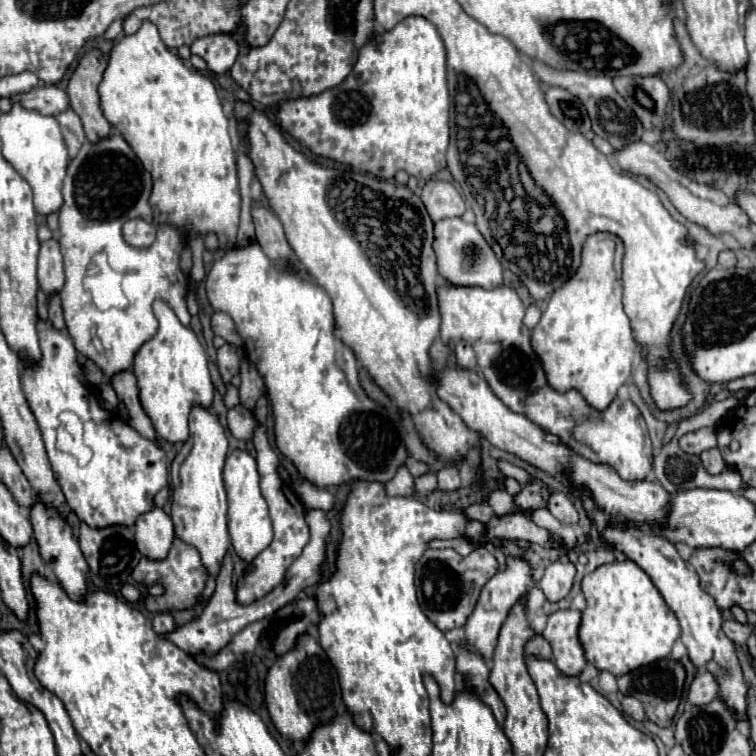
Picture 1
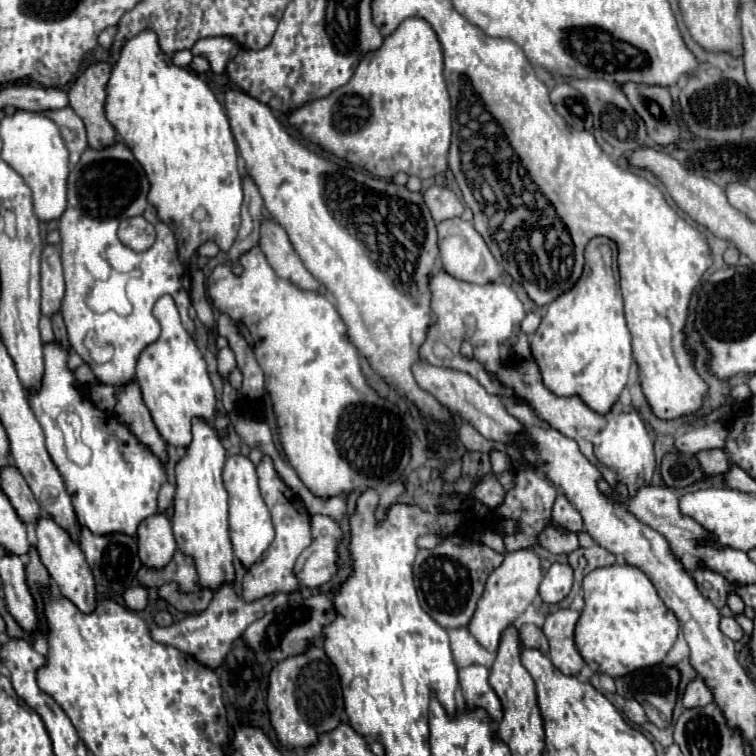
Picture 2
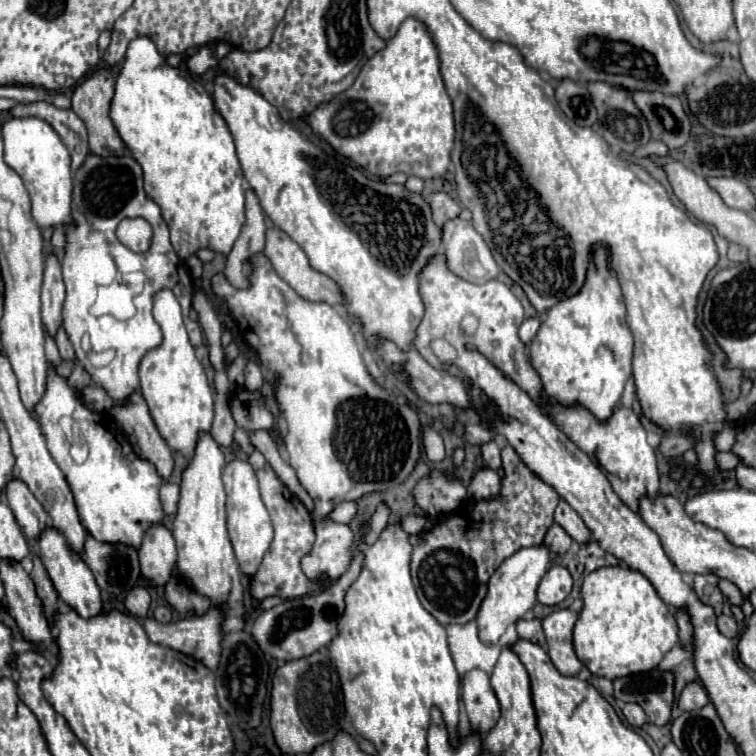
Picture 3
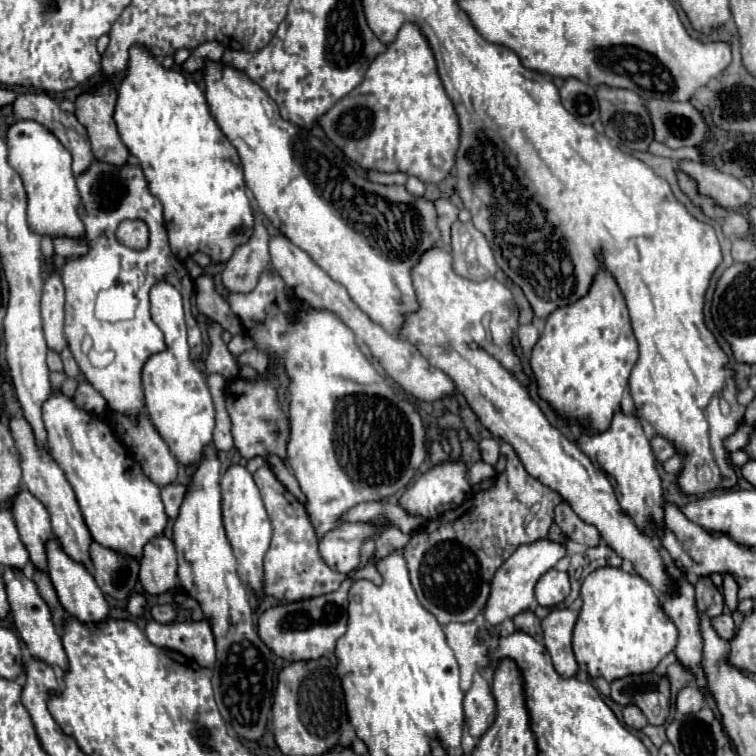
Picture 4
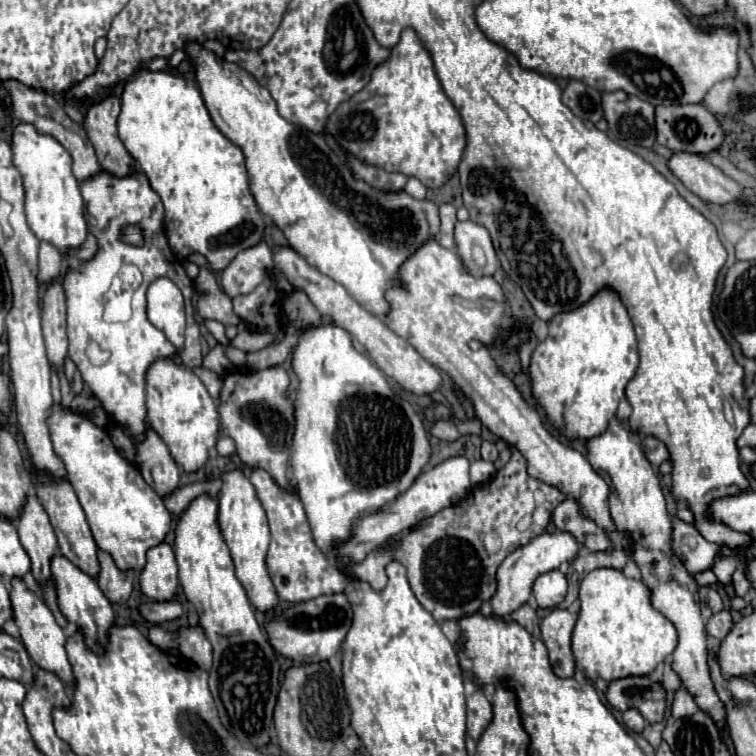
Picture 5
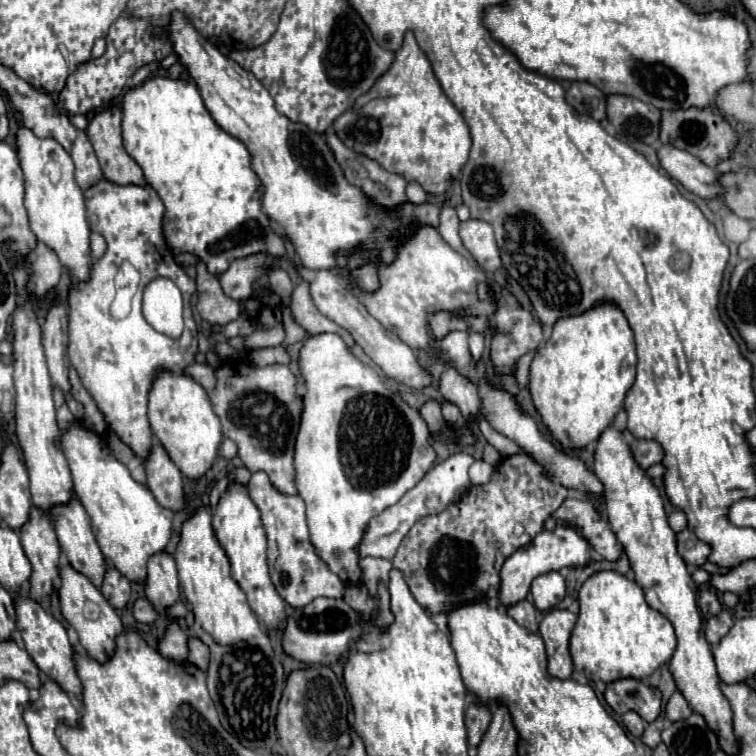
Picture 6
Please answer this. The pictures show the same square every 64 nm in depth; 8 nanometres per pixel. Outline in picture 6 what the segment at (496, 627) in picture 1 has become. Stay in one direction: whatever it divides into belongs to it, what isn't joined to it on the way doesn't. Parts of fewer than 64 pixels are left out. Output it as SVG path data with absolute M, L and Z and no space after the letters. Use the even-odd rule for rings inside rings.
M558 526L552 532L544 530L530 544L526 544L524 548L520 548L512 556L508 556L506 562L502 564L502 570L500 570L500 604L510 608L512 604L518 604L520 600L524 600L530 592L532 580L540 574L560 570L564 566L572 566L572 568L586 566L590 562L592 562L590 546L574 528Z

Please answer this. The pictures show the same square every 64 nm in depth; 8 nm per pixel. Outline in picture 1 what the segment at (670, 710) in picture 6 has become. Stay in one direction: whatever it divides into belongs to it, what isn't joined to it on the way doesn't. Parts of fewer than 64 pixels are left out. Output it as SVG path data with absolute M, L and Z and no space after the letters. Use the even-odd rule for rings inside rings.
M700 672L696 674L694 682L690 684L688 690L688 700L690 704L710 704L720 692L718 680L714 678L714 674L710 672Z

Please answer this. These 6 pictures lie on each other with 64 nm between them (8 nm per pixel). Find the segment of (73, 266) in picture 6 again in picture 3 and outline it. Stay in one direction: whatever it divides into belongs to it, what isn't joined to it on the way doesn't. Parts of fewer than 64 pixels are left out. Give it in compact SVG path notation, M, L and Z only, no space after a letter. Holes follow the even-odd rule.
M10 118L2 126L4 162L20 174L32 198L32 218L40 228L68 224L72 200L70 152L62 144L58 132L42 118Z

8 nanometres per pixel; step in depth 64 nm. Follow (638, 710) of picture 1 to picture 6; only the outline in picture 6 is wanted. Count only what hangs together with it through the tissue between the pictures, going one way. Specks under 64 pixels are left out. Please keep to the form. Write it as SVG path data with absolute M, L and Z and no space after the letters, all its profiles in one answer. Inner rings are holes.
M632 710L626 712L626 714L622 716L622 722L624 722L624 726L628 728L628 732L630 732L632 736L642 736L646 722L644 722L636 712L632 712Z

